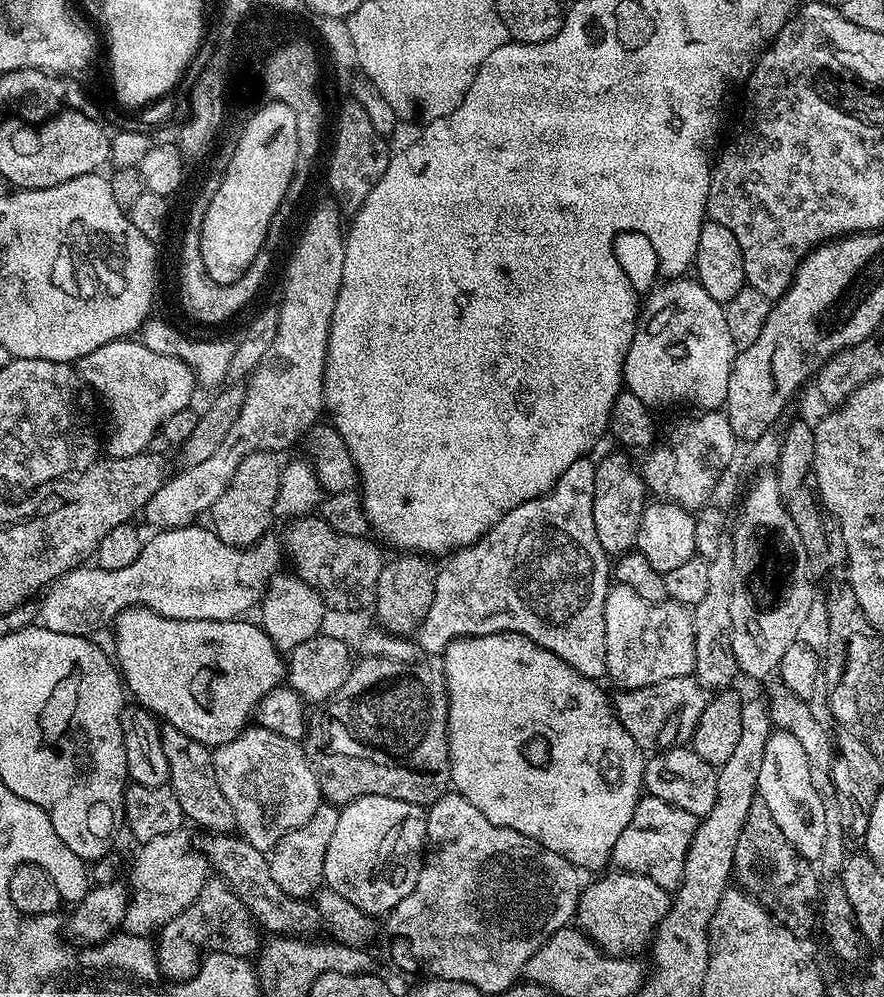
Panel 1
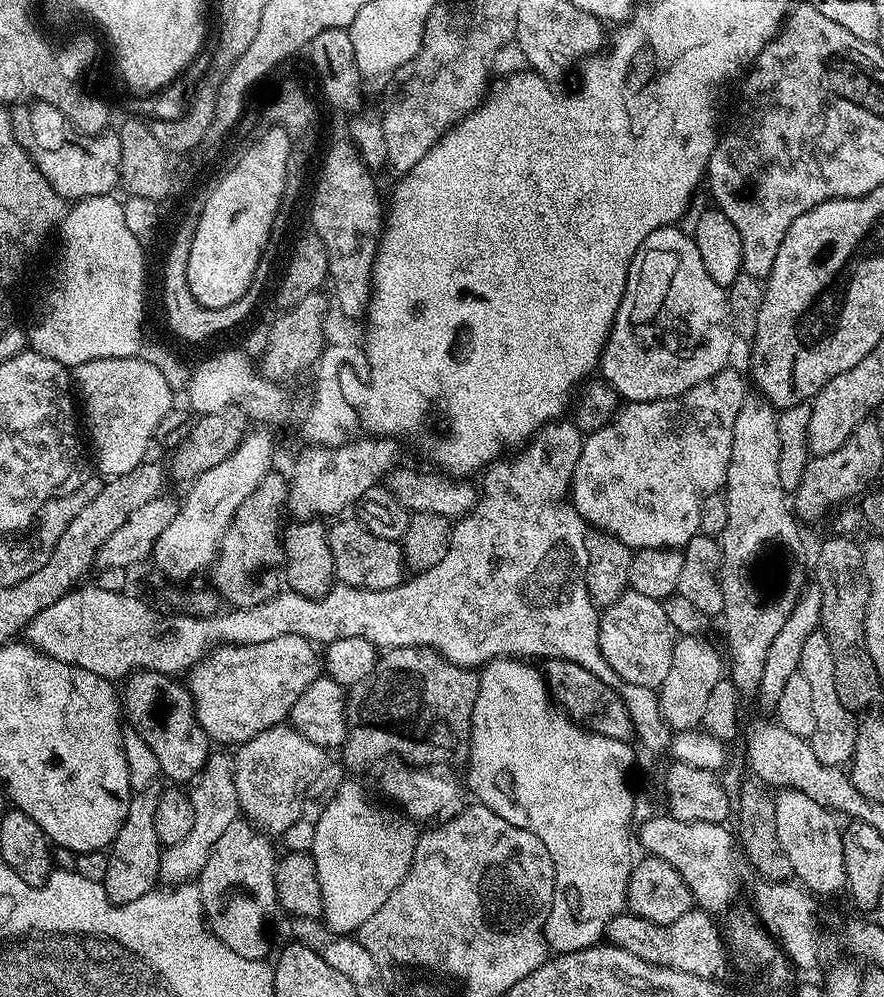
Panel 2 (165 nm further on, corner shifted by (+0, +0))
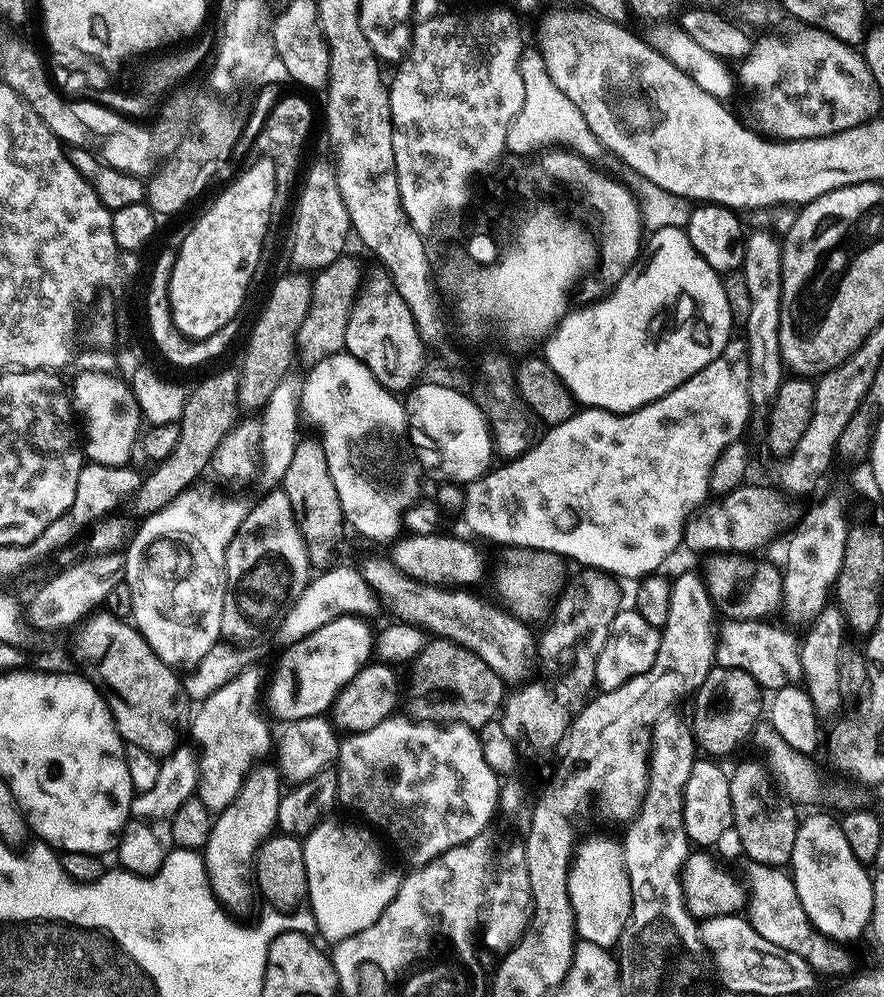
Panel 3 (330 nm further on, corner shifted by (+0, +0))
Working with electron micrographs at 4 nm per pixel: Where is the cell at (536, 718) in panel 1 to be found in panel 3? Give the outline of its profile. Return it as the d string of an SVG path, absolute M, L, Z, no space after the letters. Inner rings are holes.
M592 836L575 845L568 869L568 898L576 916L576 934L580 940L611 949L623 937L632 919L634 901L626 874L624 846L619 839Z

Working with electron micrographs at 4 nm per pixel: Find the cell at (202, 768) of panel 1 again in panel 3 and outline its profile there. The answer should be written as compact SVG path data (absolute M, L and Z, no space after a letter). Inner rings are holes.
M97 611L80 630L80 638L76 642L76 656L84 667L81 668L83 675L100 689L104 699L108 701L108 708L116 719L116 731L120 733L124 743L138 746L157 758L169 756L176 748L181 747L180 727L189 723L190 697L184 691L184 682L177 669L162 662L162 658L158 658L155 650L144 640L144 635L127 619L114 617L108 611Z

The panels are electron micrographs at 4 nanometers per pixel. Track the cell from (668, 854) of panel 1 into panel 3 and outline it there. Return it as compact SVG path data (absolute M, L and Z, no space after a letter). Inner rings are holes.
M749 863L748 882L746 880L746 919L766 942L774 942L774 946L782 946L782 950L790 950L798 954L813 972L823 974L844 974L852 966L852 958L839 941L822 935L810 922L806 910L802 910L802 902L798 898L798 890L794 886L791 875L784 868L767 868L765 864Z

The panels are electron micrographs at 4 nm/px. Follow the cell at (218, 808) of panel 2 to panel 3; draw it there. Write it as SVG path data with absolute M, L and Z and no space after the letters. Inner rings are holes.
M249 666L226 682L226 686L199 701L197 708L200 709L191 713L190 729L198 749L196 792L213 814L219 814L223 808L230 806L230 802L234 802L238 790L242 790L242 782L257 763L256 756L264 756L267 752L269 755L273 751L274 736L268 733L267 722L252 709L259 692L261 695L260 672L256 666Z

